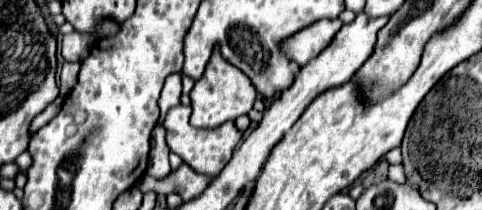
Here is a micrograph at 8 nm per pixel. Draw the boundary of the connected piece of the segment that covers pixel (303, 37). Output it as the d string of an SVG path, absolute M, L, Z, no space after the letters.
M319 20L307 26L307 30L295 34L293 38L287 38L283 50L287 50L287 56L299 62L299 66L305 66L331 44L333 36L339 32L341 26L341 20Z

